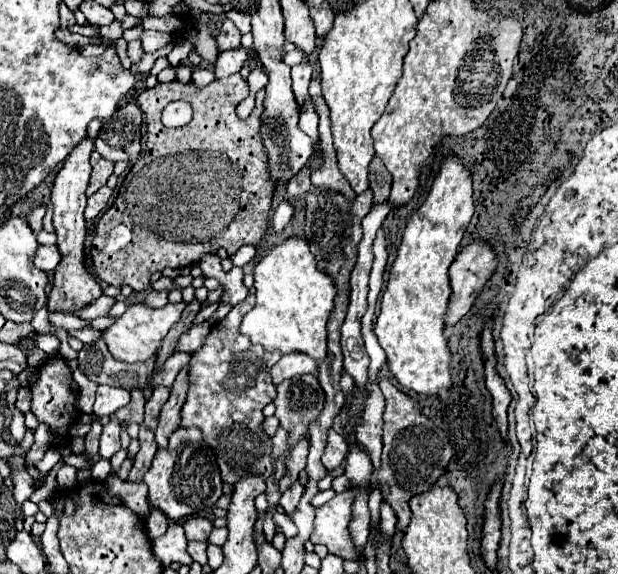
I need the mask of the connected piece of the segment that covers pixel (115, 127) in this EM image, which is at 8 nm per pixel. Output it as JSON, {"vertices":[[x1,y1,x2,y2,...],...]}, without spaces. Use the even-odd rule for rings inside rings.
{"vertices":[[135,102,117,108,109,120,103,120,95,138,95,150,111,162,135,162,141,152,141,116,143,112]]}

